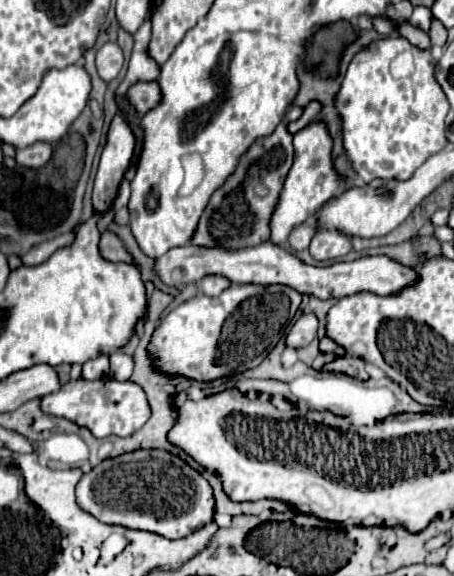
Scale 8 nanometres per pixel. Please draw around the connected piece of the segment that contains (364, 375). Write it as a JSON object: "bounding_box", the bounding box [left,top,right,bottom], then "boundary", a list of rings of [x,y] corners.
{"bounding_box":[320,356,368,380],"boundary":[[[344,356],[344,358],[336,358],[328,364],[324,364],[320,370],[324,372],[340,372],[358,380],[368,380],[368,372],[366,372],[366,362],[362,358],[352,358],[352,356]]]}

